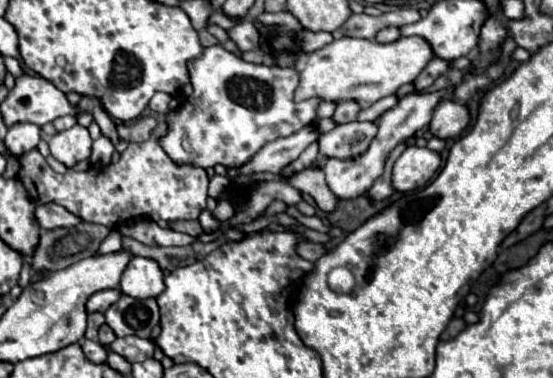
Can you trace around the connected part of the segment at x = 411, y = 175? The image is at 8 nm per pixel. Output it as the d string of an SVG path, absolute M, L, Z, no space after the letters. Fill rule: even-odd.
M410 144L392 168L392 188L398 192L408 192L424 186L432 180L438 168L440 156L436 152Z

